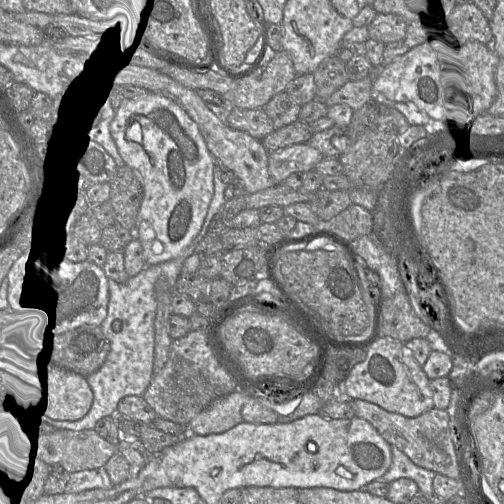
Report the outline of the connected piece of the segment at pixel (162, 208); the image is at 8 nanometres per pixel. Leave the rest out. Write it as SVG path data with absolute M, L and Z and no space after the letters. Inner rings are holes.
M157 92L126 97L114 108L111 134L124 163L140 177L143 198L137 213L135 236L140 240L146 265L177 258L199 233L213 193L215 158L207 148L197 124L175 101Z

